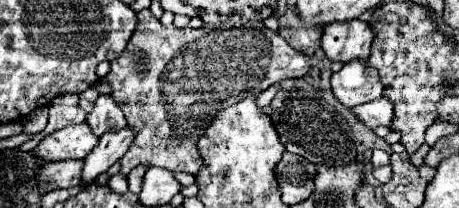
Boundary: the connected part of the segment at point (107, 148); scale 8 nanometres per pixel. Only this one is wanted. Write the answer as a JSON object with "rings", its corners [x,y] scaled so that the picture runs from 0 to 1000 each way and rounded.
{"rings":[[[281,611],[229,639],[216,668],[216,697],[194,736],[194,755],[181,764],[181,822],[176,822],[181,889],[203,880],[220,832],[229,832],[246,784],[255,784],[290,688],[290,649],[294,639]]]}

